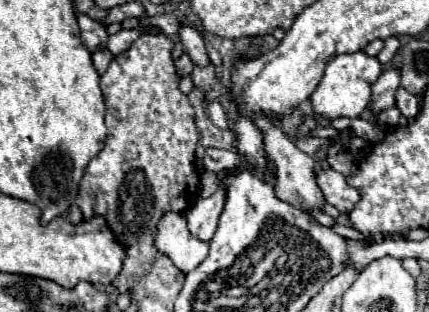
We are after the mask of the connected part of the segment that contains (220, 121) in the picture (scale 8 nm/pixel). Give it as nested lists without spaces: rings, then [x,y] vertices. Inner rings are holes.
[[[218,99],[210,101],[210,105],[208,105],[208,113],[210,113],[210,121],[212,121],[216,127],[220,127],[220,129],[228,129],[228,117],[226,117],[226,113],[224,113],[224,109],[222,109],[222,105],[220,105]]]

